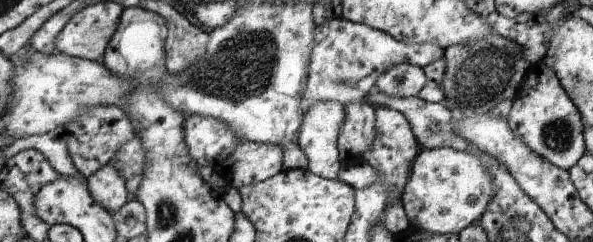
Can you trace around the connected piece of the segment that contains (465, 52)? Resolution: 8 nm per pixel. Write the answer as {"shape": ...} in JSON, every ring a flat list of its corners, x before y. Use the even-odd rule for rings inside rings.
{"shape":[[491,31,481,36,475,42,457,44,446,50,444,58,447,68,441,84,445,90,445,98,442,103,446,104,453,114,464,112,465,116,469,116,471,111,481,114,492,111,503,100,515,100,517,91,524,83,525,74,529,72,530,64,526,62,523,56,525,52,519,44]]}

